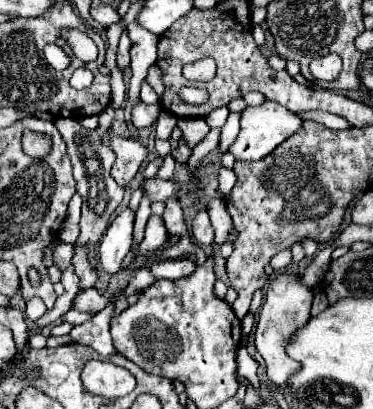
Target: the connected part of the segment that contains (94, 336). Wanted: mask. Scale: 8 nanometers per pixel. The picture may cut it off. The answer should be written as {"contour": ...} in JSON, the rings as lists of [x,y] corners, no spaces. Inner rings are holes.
{"contour":[[[115,299],[113,303],[107,307],[107,311],[101,311],[97,315],[93,315],[87,323],[73,327],[73,331],[65,337],[47,337],[47,347],[57,347],[57,345],[65,345],[65,343],[85,343],[91,349],[95,349],[101,355],[117,355],[117,349],[111,343],[111,335],[109,335],[109,321],[115,309]]]}

